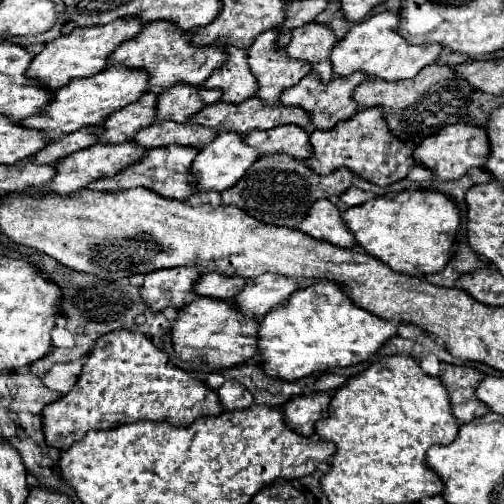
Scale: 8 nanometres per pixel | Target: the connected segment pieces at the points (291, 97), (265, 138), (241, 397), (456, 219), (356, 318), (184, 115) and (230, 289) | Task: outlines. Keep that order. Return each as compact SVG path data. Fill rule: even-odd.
M309 73L309 75L303 77L297 85L289 87L287 91L283 91L281 97L279 97L279 103L285 105L285 107L293 105L293 107L305 109L305 111L309 113L309 119L311 119L311 125L309 125L311 129L329 131L329 129L333 129L339 121L345 121L345 119L349 119L349 117L353 117L353 115L357 113L357 107L359 107L359 105L351 99L351 95L353 95L355 87L357 87L359 83L363 83L365 79L367 79L367 77L365 77L363 73L353 73L353 75L349 75L349 77L331 79L331 81L325 85L325 83L321 83L321 79L315 77L315 73Z
M281 125L275 129L267 129L267 131L255 129L247 133L243 141L255 147L261 155L283 153L293 159L307 159L313 153L307 131L297 125Z
M225 381L219 387L217 395L223 405L223 411L237 411L237 409L247 409L253 405L253 395L237 381Z
M403 191L391 201L375 197L363 205L341 213L343 223L353 233L357 245L387 263L393 271L421 277L441 271L451 257L451 245L459 231L461 215L457 205L439 191Z
M317 281L305 289L297 289L287 305L277 305L277 309L271 309L271 313L259 321L257 347L261 369L283 381L297 381L311 373L325 373L369 361L371 355L395 335L397 325L399 323L379 319L357 307L337 283Z
M175 85L157 95L157 119L187 123L205 105L221 99L219 89L203 89L189 85Z
M203 273L199 281L195 281L193 285L193 293L209 299L229 301L241 291L243 285L245 285L243 277L221 277L219 273Z

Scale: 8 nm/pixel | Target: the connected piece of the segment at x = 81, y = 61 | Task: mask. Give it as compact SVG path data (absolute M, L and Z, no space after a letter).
M127 17L127 19L115 19L107 25L101 27L83 27L83 29L73 29L69 35L61 35L55 41L47 43L45 49L33 57L29 69L25 71L25 75L29 79L39 81L45 89L49 91L57 91L63 85L67 85L73 79L85 79L85 77L93 77L99 71L103 71L107 67L107 59L109 55L127 39L135 37L139 31L143 29L139 19Z

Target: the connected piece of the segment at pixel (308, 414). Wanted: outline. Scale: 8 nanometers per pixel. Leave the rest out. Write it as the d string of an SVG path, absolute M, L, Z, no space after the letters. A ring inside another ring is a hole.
M311 393L293 397L293 401L283 405L285 423L299 435L311 437L315 431L315 423L327 417L329 395L331 393Z

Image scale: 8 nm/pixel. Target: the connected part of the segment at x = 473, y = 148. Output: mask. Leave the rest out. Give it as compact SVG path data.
M447 125L439 133L427 137L421 145L415 147L413 159L433 171L435 179L451 181L463 177L471 167L483 167L483 163L489 157L489 141L485 137L483 127L475 125Z

